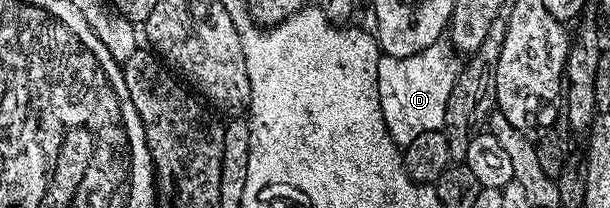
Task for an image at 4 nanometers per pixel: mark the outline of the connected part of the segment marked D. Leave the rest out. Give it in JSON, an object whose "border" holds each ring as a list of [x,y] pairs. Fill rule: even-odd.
{"border":[[[445,40],[427,46],[425,50],[418,51],[409,58],[380,55],[377,68],[378,98],[381,102],[382,117],[385,118],[386,128],[396,144],[406,146],[424,132],[443,129],[445,108],[461,67],[460,59],[459,61],[457,59],[459,58],[454,48]]]}

